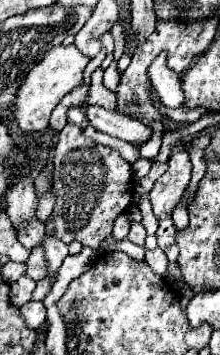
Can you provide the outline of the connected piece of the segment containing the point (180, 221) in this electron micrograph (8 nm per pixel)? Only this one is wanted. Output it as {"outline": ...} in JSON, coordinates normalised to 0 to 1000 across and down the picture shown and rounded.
{"outline":[[[882,552],[873,555],[868,563],[845,566],[845,569],[823,563],[818,572],[795,586],[795,592],[786,594],[782,617],[809,651],[836,648],[855,637],[859,608],[855,608],[850,580],[868,575],[877,558]]]}

